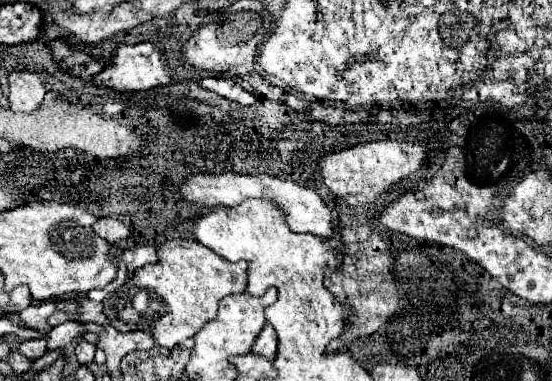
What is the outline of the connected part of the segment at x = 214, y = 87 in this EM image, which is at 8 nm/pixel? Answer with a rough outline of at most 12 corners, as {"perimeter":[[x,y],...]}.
{"perimeter":[[201,79],[201,87],[237,101],[253,105],[255,97],[231,79]]}

